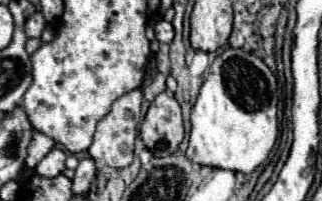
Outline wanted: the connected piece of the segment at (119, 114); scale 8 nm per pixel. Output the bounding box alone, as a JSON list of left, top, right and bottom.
[89,88,143,168]

